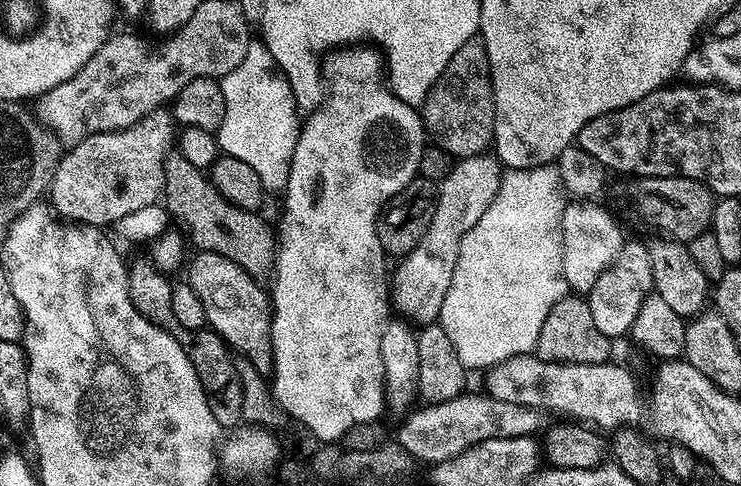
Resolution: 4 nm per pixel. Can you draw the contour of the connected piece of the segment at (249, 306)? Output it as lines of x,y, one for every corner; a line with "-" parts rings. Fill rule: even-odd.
197,251
188,268
186,283
198,294
206,309
207,327
219,336
233,353
245,356
256,372
265,378
273,375
272,366
272,305
267,291
242,266
222,258
222,254

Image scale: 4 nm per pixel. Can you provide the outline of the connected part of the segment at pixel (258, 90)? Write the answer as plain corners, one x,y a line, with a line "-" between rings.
249,41
246,57
230,72
221,77
220,92
223,94
224,114
222,126
216,133
217,147
230,157
236,157
242,162
249,163
262,179
266,192
282,192
289,182
289,166
292,161
294,146
300,137
302,122
293,91
282,71
276,67
276,62
263,41

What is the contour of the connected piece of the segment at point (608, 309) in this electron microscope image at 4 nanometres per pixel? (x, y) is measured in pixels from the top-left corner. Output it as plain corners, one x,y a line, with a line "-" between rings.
629,239
618,250
614,262
610,262
610,266
598,274
598,280
586,293
594,326
598,326
598,330
602,330
602,334
609,338
627,337
634,326
634,318
638,318
638,310
642,310
642,302
653,292
647,243
639,244
638,241

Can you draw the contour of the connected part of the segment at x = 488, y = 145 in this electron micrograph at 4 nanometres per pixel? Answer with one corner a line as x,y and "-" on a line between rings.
483,40
466,41
450,58
422,101
422,119
425,133
436,139
435,147
446,150
454,158
483,156
493,147
496,111
492,71

